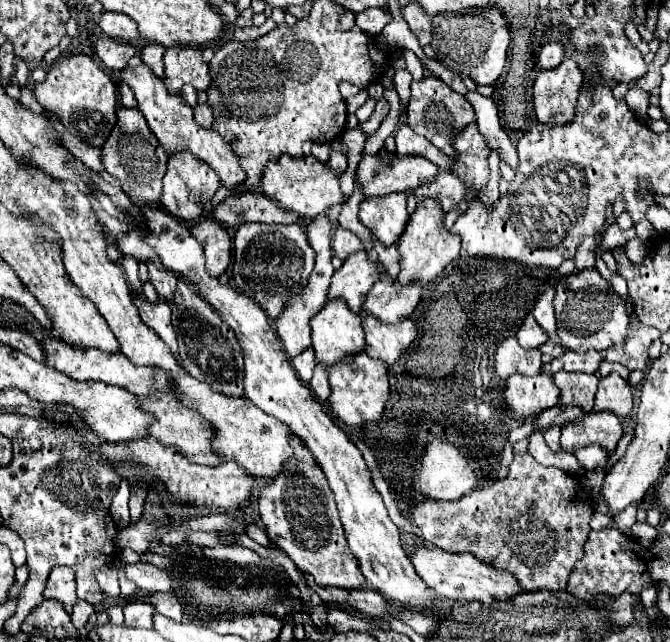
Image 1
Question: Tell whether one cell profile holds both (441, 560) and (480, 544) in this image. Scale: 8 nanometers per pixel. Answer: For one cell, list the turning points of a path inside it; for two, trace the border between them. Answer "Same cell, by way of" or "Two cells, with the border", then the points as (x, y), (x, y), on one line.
Two cells, with the border (426, 547), (440, 548), (457, 554), (471, 553), (475, 555), (476, 559), (483, 560), (484, 563), (500, 571), (511, 573), (519, 583)

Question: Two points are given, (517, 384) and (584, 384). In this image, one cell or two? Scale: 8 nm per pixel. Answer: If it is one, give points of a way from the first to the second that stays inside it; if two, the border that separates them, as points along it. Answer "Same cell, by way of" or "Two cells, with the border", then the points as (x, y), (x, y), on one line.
Two cells, with the border (552, 375), (553, 382), (556, 384), (556, 387), (558, 387), (558, 389), (560, 390), (559, 404)

